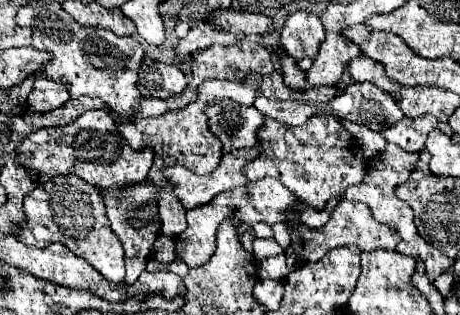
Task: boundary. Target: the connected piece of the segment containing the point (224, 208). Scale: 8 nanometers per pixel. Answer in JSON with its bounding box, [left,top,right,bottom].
[175,178,297,268]

